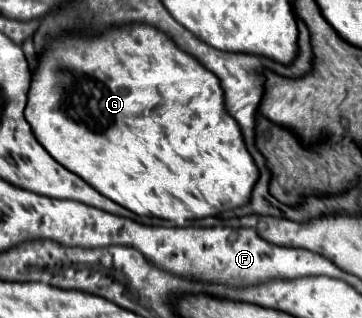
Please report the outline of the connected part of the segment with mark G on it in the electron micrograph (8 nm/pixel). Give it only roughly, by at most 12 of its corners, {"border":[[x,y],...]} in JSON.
{"border":[[146,24],[38,58],[64,168],[172,224],[250,204],[218,78]]}

